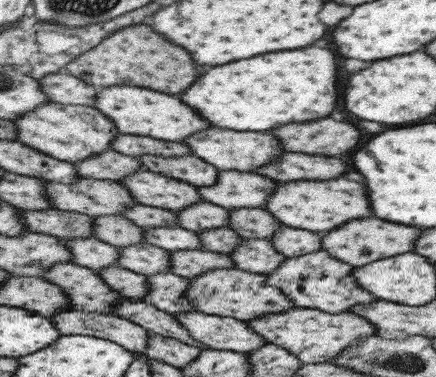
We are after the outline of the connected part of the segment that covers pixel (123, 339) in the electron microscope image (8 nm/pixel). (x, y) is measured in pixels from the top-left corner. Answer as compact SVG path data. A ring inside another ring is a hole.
M71 308L56 312L49 320L61 334L102 338L138 354L144 354L148 335L151 335L142 326L115 314L83 312Z

